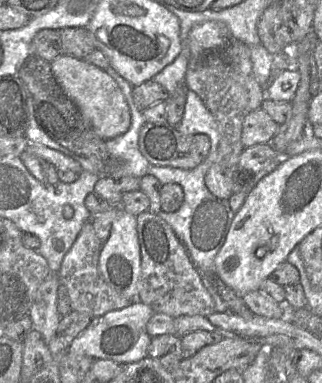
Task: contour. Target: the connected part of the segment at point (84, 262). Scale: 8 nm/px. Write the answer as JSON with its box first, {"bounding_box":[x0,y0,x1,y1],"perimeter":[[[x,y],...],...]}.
{"bounding_box":[57,219,133,318],"perimeter":[[[91,219],[88,220],[64,256],[57,272],[60,284],[67,289],[72,309],[86,313],[92,318],[101,316],[108,311],[122,309],[133,301],[119,294],[101,276],[98,262],[102,245],[103,242],[97,237]]]}

